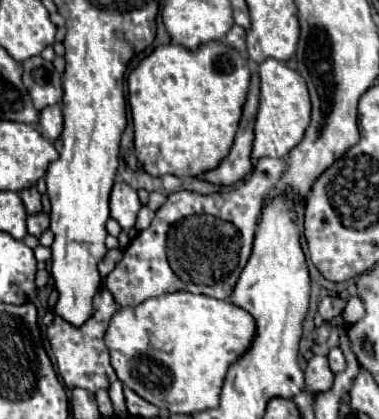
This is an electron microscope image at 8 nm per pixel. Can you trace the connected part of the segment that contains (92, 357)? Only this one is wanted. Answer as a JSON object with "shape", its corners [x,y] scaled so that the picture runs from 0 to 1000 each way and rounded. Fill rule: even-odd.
{"shape":[[[266,687],[251,702],[245,735],[251,735],[251,745],[240,749],[240,759],[224,773],[214,773],[208,783],[198,783],[193,773],[177,773],[177,764],[166,764],[161,754],[145,754],[140,773],[124,783],[124,811],[135,821],[135,840],[150,864],[156,897],[166,902],[177,926],[224,926],[224,931],[256,936],[261,926],[282,926],[293,912],[309,907],[303,883],[288,869],[282,826],[272,816],[272,797],[282,788],[293,754],[309,745],[309,726],[303,726],[298,706],[277,687]]]}

